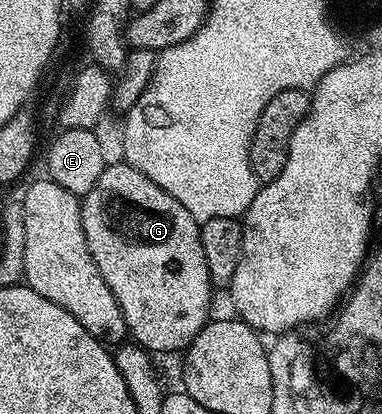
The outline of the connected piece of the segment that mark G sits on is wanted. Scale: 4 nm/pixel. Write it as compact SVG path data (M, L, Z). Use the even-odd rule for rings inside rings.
M123 162L107 165L104 173L98 178L98 182L94 182L92 189L82 197L82 226L86 234L88 249L94 258L94 266L98 266L98 274L102 274L102 278L106 278L106 286L110 286L110 290L122 310L124 321L128 327L128 336L141 348L147 348L153 354L159 354L159 352L180 354L188 349L210 319L208 307L212 304L212 292L214 293L210 270L206 270L206 254L202 254L200 224L192 217L190 210L186 210L186 206L182 206L182 202L178 202L170 194L166 194L166 190L162 190L162 186L150 182L150 178L146 178L146 174L142 174L133 164Z

